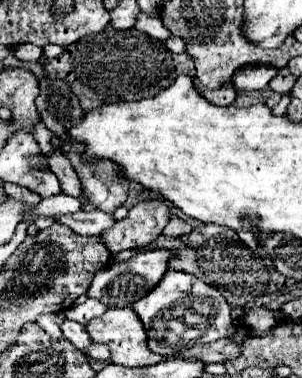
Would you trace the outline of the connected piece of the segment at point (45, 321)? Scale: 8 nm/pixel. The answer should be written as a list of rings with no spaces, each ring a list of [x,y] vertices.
[[[64,312],[42,314],[38,317],[38,325],[52,337],[52,339],[62,339],[60,325],[66,319]]]

